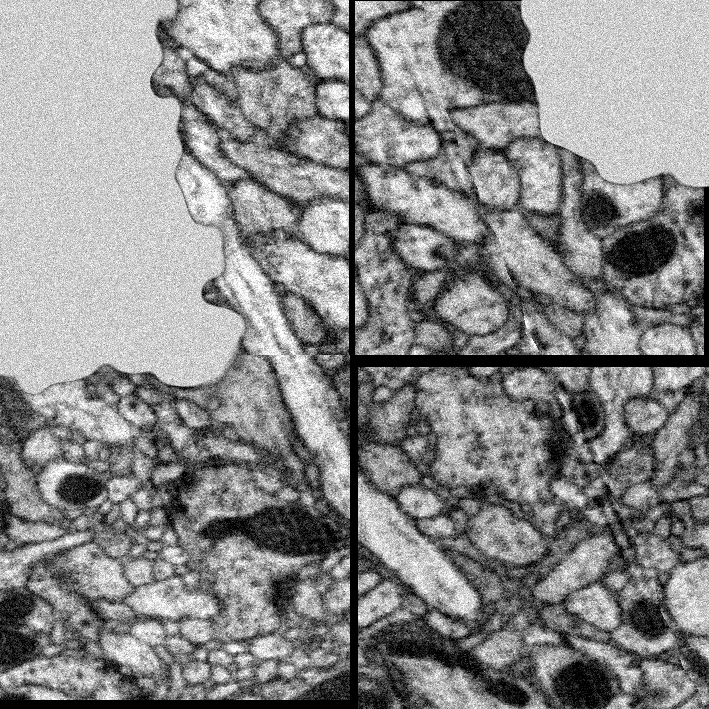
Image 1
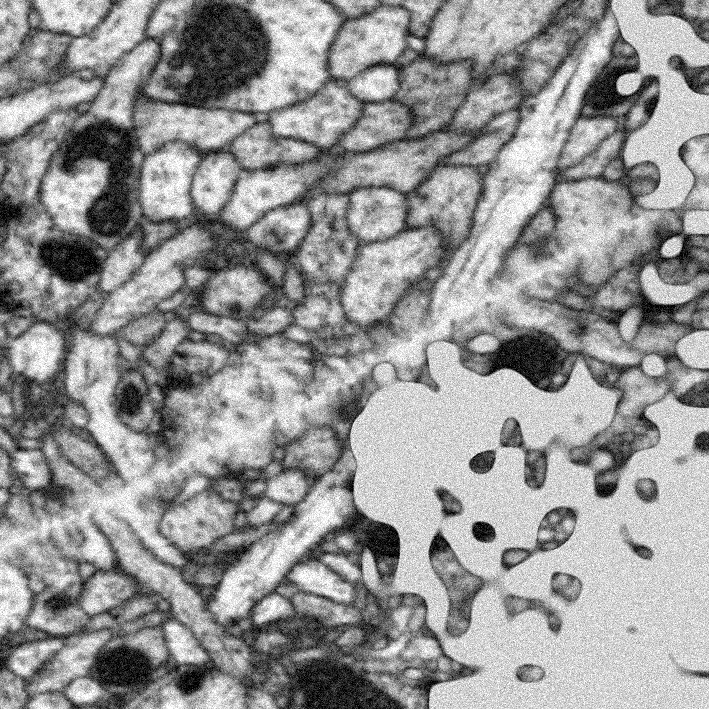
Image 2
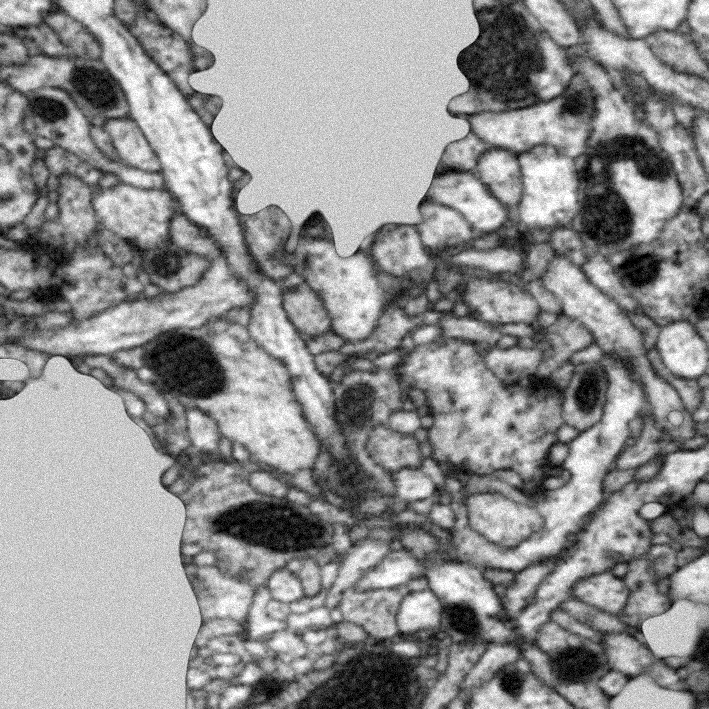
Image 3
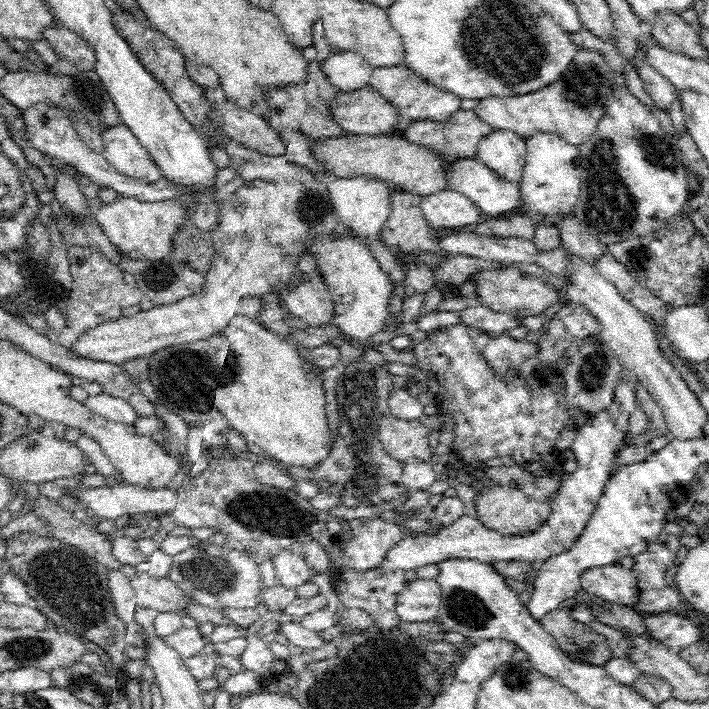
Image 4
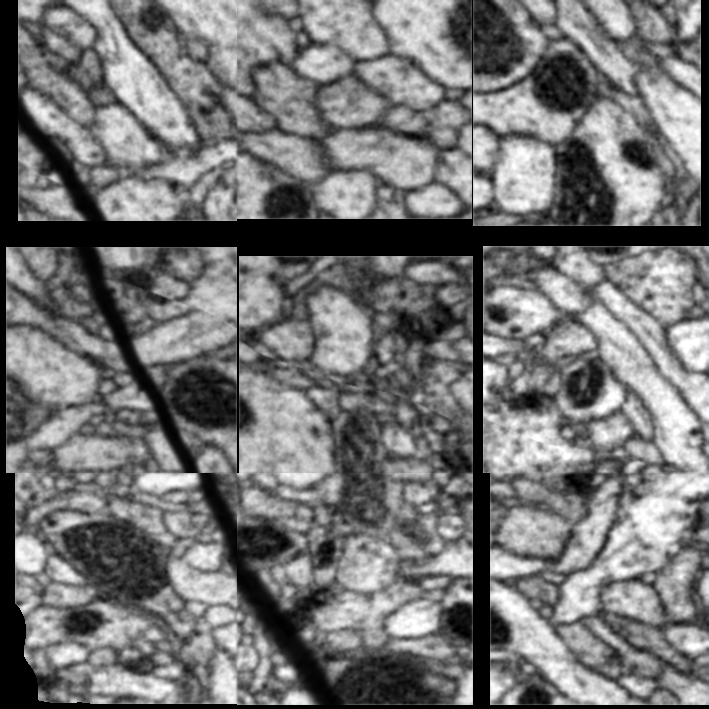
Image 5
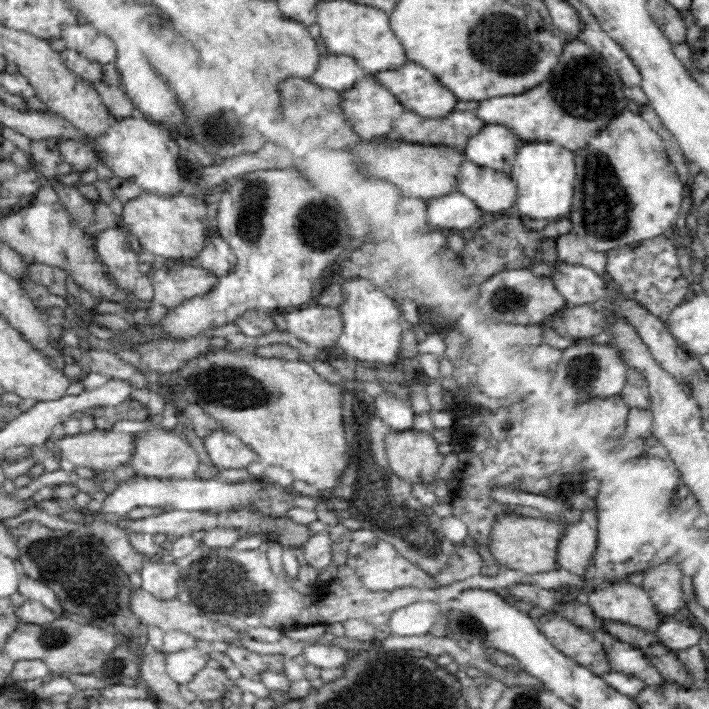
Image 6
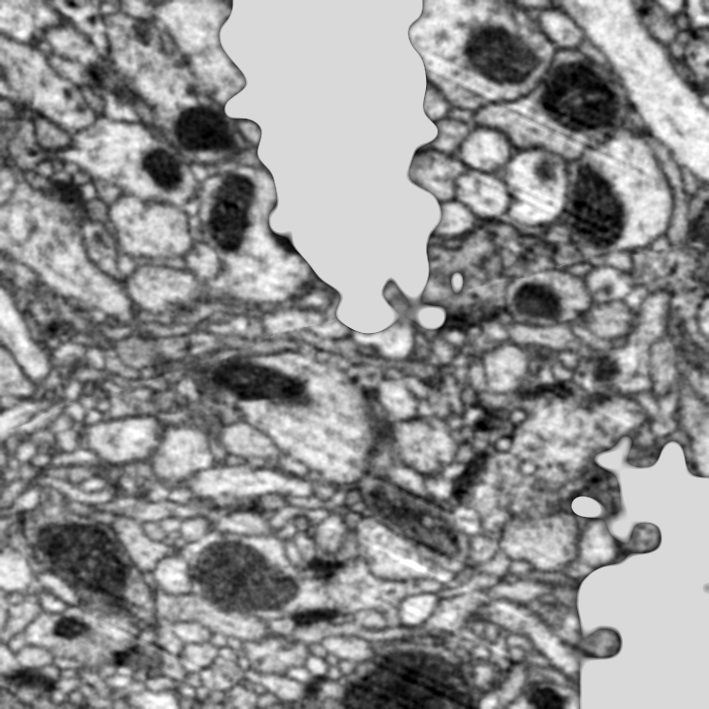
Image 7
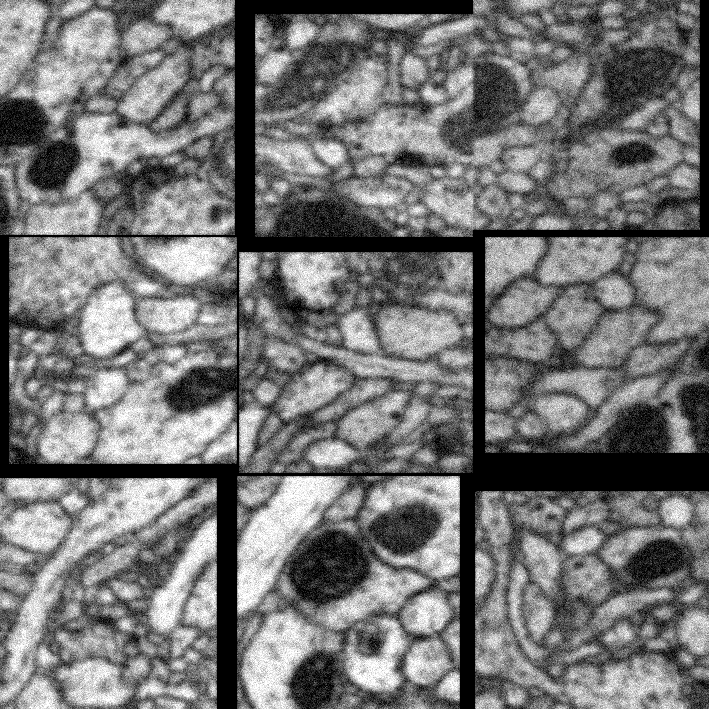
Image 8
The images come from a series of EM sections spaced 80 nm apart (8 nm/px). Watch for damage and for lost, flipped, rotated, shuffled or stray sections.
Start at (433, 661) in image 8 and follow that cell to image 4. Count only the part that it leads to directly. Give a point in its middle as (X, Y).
(493, 196)

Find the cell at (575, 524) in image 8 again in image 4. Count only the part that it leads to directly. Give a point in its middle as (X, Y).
(575, 239)

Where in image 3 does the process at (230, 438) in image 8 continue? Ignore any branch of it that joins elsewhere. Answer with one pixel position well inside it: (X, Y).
(204, 433)

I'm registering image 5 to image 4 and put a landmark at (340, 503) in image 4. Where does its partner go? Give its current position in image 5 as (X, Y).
(333, 524)

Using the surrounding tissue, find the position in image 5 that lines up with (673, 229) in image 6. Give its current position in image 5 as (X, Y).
(657, 221)

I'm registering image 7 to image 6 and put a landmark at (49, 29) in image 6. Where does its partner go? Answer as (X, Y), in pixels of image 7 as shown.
(27, 29)

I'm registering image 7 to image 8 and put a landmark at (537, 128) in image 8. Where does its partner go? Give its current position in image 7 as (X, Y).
(177, 602)

